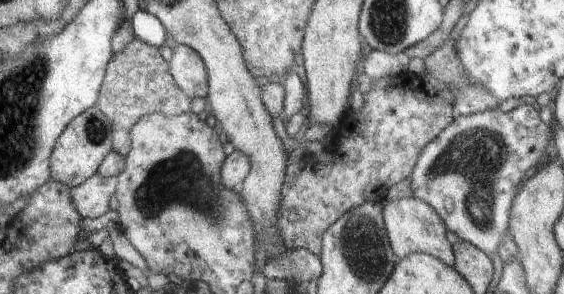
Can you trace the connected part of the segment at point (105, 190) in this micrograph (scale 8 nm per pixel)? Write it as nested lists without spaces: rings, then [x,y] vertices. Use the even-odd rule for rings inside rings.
[[[96,174],[79,186],[72,187],[72,203],[80,215],[85,218],[97,218],[109,210],[110,198],[115,195],[116,178],[102,177]]]

